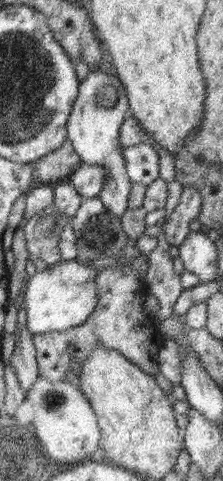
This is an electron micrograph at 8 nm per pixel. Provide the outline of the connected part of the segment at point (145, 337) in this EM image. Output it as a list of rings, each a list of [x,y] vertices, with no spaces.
[[[123,252],[115,257],[117,261],[99,271],[96,276],[98,301],[83,324],[63,331],[33,335],[38,371],[42,377],[51,382],[67,381],[65,374],[71,370],[71,356],[75,356],[81,364],[95,349],[101,347],[119,351],[146,373],[160,372],[157,353],[165,337],[158,329],[154,317],[143,313],[145,297],[149,294],[144,285],[148,259],[146,256],[128,259]]]

